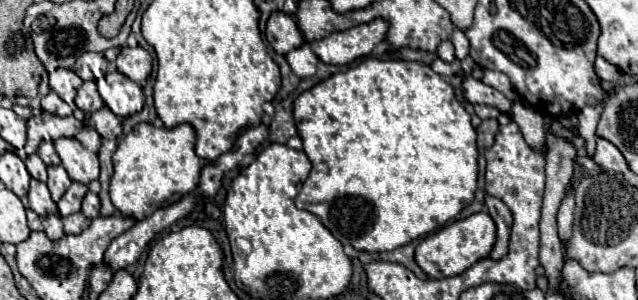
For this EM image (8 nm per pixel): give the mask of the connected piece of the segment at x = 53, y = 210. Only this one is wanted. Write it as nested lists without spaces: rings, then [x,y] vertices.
[[[31,180],[31,190],[29,190],[29,206],[35,214],[39,216],[47,216],[47,214],[59,214],[57,204],[53,202],[49,188],[45,182],[41,180]]]

